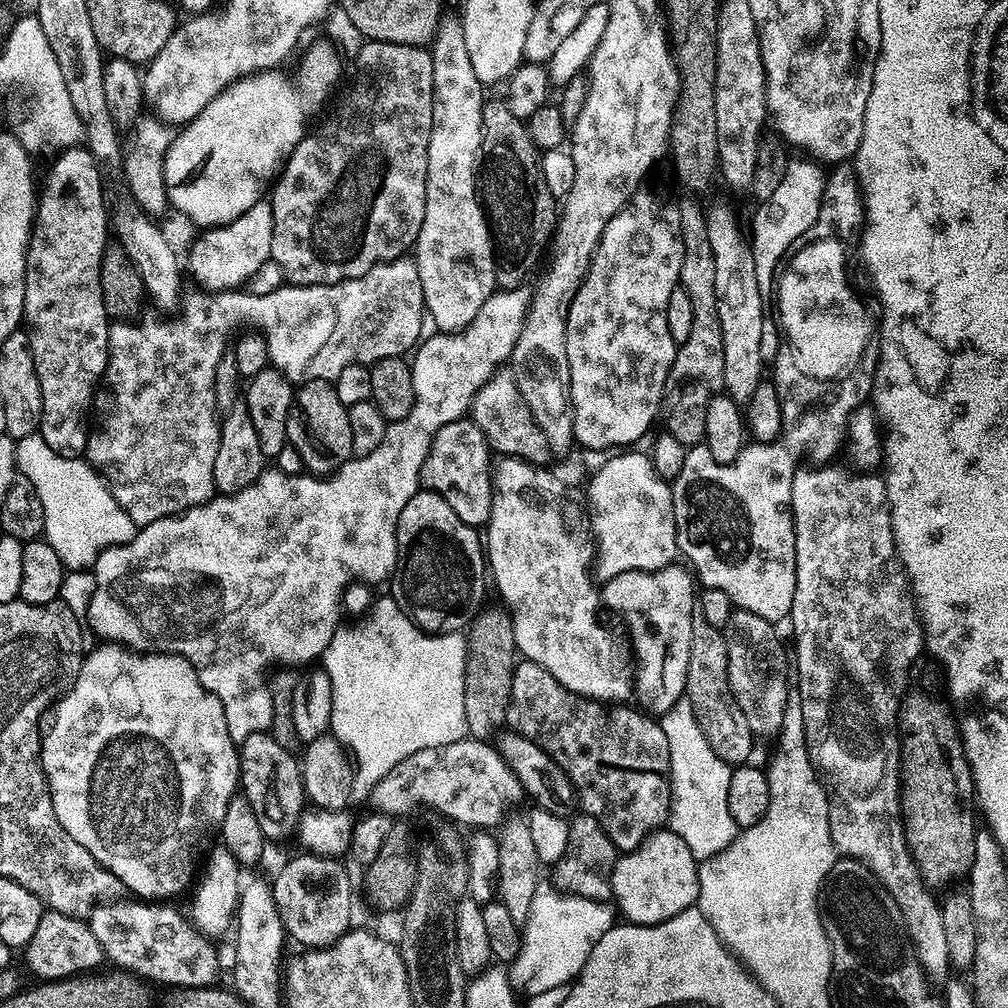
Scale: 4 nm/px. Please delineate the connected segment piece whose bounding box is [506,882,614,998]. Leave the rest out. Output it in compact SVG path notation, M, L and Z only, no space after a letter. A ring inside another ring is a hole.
M540 882L534 891L534 900L530 903L528 920L522 925L520 949L506 968L512 991L524 998L543 994L546 990L551 990L556 986L572 984L586 966L590 958L590 950L594 950L598 938L602 938L602 934L606 934L614 927L613 909L607 903L587 900L581 896L570 896L551 883L548 884Z

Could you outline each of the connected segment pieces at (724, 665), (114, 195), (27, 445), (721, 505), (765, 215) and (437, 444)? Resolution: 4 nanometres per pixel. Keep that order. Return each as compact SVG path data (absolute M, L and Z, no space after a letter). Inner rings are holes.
M697 610L692 619L692 641L690 642L690 670L684 687L686 698L692 704L692 712L710 742L710 750L718 754L729 766L744 766L752 756L754 737L746 722L746 714L734 702L734 694L728 681L728 655L721 629L710 626Z
M110 180L110 186L104 189L104 202L108 207L110 226L118 242L127 252L129 263L136 266L140 277L143 278L144 289L147 295L164 308L173 308L179 303L182 294L182 264L164 234L163 230L153 217L144 216L144 211L133 196L126 180Z
M37 434L16 441L16 467L19 475L32 483L38 502L42 502L43 539L54 546L65 569L89 569L106 549L128 544L136 536L138 525L118 506L107 481L87 459L58 454Z
M868 362L858 366L858 374L850 374L850 378L841 380L819 380L813 376L808 376L803 370L789 368L788 371L780 370L774 377L774 383L780 390L780 405L782 406L782 430L779 438L770 444L759 442L749 443L738 454L738 458L729 464L718 462L714 454L703 446L692 446L685 451L682 470L671 481L672 505L674 506L674 526L676 527L676 547L681 557L685 556L689 560L691 571L698 577L699 583L704 588L717 588L726 590L726 594L732 599L736 608L745 608L750 614L758 614L758 618L766 618L773 626L779 625L779 620L787 621L792 614L792 603L794 602L794 592L796 590L796 523L792 518L792 487L798 469L801 467L800 460L809 456L811 463L816 466L824 466L829 463L828 460L836 451L841 451L848 434L848 418L852 411L860 404L869 399L872 391L872 377L876 375L875 363ZM776 448L780 452L796 452L796 456L776 456Z
M803 158L789 163L786 178L782 178L782 186L770 194L770 198L759 205L752 226L762 244L792 244L795 245L803 232L811 233L816 227L816 219L820 217L820 204L824 201L824 185L826 172L819 163Z
M471 418L455 420L442 426L442 430L432 437L432 445L420 471L421 485L446 498L450 510L474 529L487 525L492 509L492 468L488 456L488 439L478 425Z

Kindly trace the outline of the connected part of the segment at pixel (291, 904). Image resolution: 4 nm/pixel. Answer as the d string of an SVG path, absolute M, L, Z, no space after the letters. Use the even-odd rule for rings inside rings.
M303 854L288 860L271 881L274 902L284 923L284 931L305 949L329 948L353 927L352 895L345 865L330 856Z

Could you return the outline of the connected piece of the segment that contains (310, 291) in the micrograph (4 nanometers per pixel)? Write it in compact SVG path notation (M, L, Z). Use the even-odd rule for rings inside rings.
M412 258L375 264L365 276L337 284L275 288L272 316L268 316L268 300L240 290L240 312L244 312L244 326L262 330L264 336L272 333L272 339L266 342L271 367L283 372L296 386L311 380L335 381L351 364L371 366L382 358L411 353L421 339L420 331L426 322L422 282ZM281 295L288 296L288 312L276 312Z

